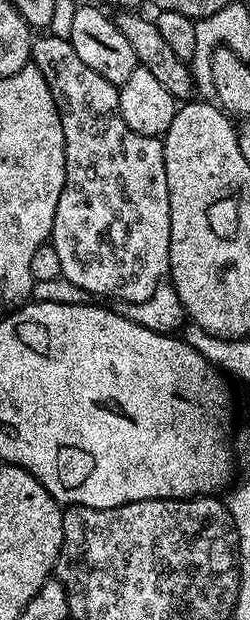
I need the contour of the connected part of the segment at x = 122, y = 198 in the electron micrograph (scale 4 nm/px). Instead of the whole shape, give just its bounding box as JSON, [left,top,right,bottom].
[30,34,170,304]

